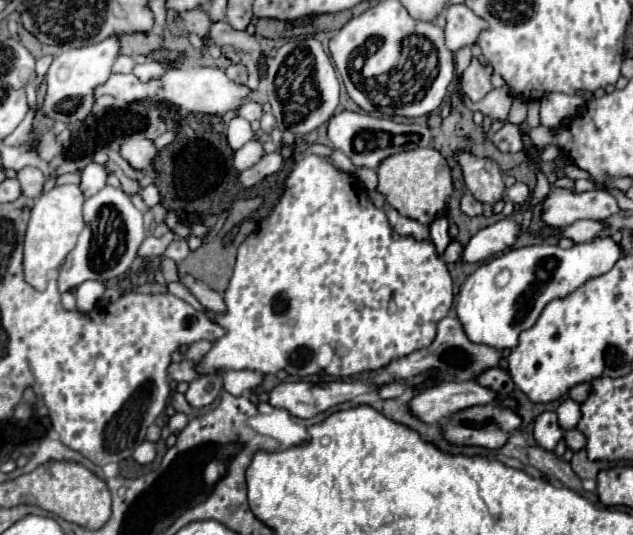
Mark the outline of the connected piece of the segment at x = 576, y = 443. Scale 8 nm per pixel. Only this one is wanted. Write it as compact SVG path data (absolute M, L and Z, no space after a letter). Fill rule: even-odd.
M571 428L571 430L565 432L565 442L567 442L567 448L577 452L577 450L581 450L585 446L585 436L577 428Z

